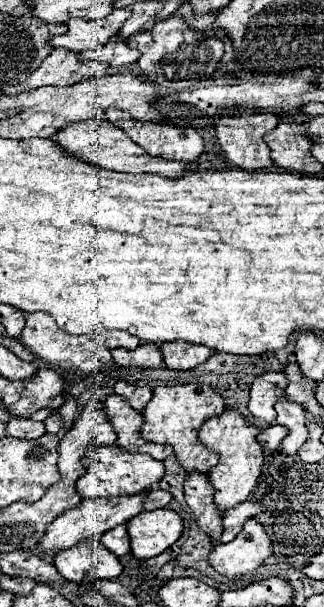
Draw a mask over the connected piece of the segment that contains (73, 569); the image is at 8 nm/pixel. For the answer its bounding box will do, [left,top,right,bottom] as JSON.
[53,536,123,584]

